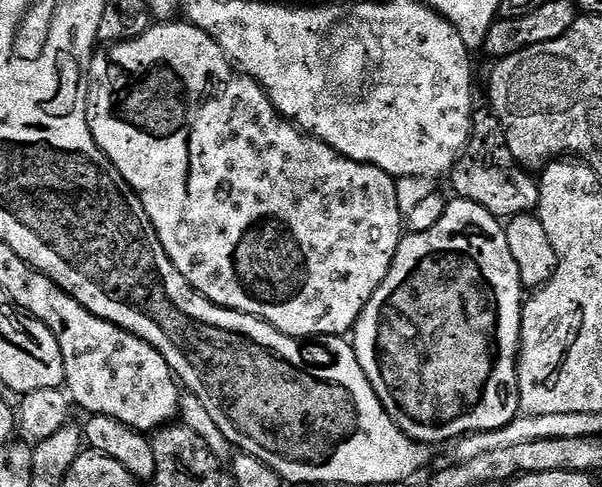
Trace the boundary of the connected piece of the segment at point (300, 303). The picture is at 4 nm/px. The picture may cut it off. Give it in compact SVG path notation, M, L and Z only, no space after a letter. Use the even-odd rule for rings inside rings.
M156 22L138 38L121 44L97 47L92 64L86 69L88 125L94 142L110 158L110 162L126 178L140 196L142 206L178 274L190 282L210 302L247 316L257 316L282 334L297 338L344 336L355 328L362 310L374 298L374 290L382 286L394 254L402 239L402 217L398 210L396 180L372 164L354 162L338 154L328 144L300 131L272 105L270 98L251 76L234 70L228 55L202 30L187 22Z

